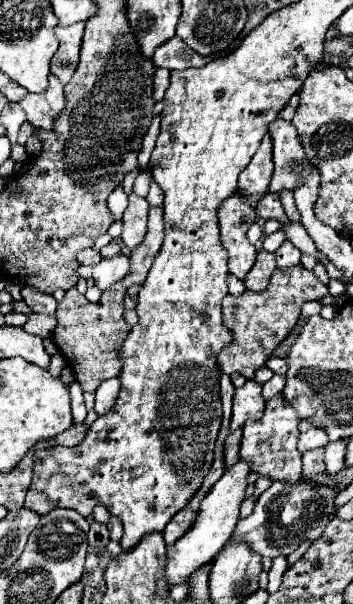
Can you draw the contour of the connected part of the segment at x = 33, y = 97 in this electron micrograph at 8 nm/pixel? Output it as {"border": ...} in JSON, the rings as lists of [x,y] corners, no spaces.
{"border":[[[49,76],[49,88],[41,94],[29,93],[19,101],[21,108],[27,112],[27,120],[35,128],[53,130],[55,118],[61,114],[65,106],[65,92],[59,78]]]}

